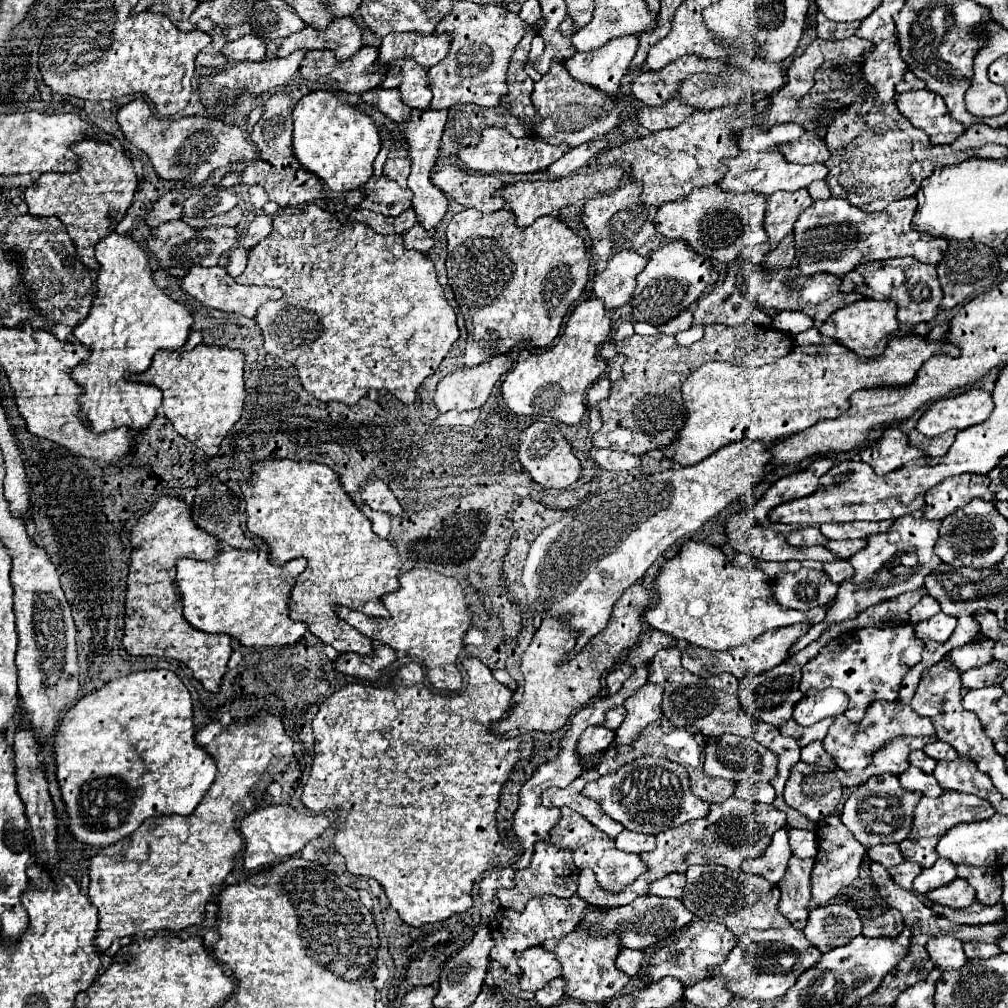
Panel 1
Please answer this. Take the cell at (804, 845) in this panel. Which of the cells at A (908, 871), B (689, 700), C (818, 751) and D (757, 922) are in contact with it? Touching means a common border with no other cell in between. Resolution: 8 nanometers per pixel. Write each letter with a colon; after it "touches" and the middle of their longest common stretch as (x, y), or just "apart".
A: apart
B: touches (801, 829)
C: apart
D: apart

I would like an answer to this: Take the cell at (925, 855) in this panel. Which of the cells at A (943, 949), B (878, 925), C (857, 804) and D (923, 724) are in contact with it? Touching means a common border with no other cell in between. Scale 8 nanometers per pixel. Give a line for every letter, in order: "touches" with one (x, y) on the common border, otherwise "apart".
A: apart
B: apart
C: touches (911, 820)
D: apart

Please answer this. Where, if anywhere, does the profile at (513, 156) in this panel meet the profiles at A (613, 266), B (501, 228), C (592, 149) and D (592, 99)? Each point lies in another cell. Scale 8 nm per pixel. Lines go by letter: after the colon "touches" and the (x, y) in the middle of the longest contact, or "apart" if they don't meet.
A: apart
B: apart
C: touches (557, 159)
D: touches (549, 143)

